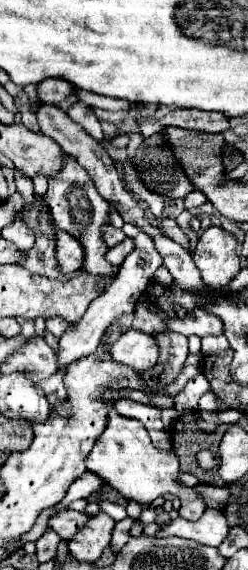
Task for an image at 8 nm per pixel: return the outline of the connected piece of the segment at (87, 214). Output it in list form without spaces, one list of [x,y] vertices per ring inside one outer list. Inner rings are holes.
[[[65,154],[61,170],[55,174],[55,178],[49,176],[49,190],[45,194],[45,202],[51,208],[57,228],[67,230],[69,234],[77,236],[77,240],[81,240],[81,244],[85,248],[83,270],[87,270],[91,274],[99,274],[99,276],[113,276],[117,272],[117,268],[109,266],[109,262],[105,260],[107,246],[101,240],[101,232],[99,232],[99,228],[109,222],[109,202],[97,192],[89,172],[85,172],[85,168],[81,168],[81,164],[77,162],[75,156]],[[75,186],[79,186],[81,190],[75,190]]]

